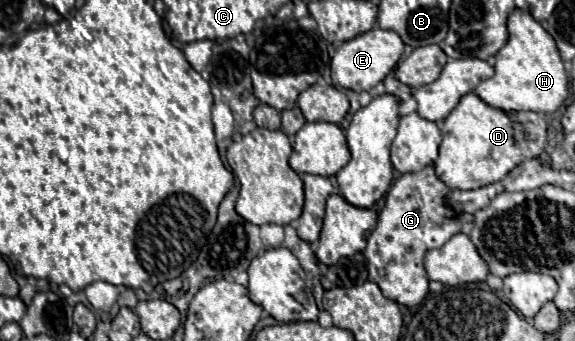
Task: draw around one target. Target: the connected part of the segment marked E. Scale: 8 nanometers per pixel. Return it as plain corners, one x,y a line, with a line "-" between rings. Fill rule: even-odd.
374,26
370,32
364,32
348,42
344,42
332,62
332,80
336,86
342,86
346,90
354,90
354,92
362,92
362,90
372,90
376,84
380,84
398,64
400,56
404,52
404,42
400,40
400,36
392,30
384,30
380,26

